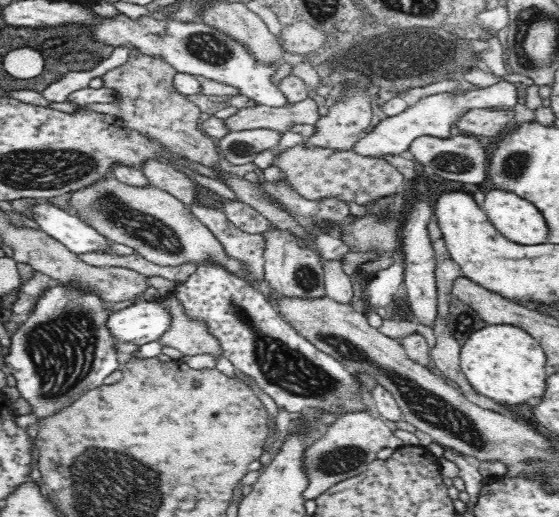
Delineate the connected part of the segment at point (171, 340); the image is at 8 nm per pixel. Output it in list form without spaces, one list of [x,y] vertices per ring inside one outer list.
[[[171,295],[168,298],[158,300],[172,316],[172,324],[169,331],[159,340],[162,347],[176,348],[182,355],[198,355],[198,353],[210,353],[215,359],[221,355],[221,347],[208,332],[208,328],[201,321],[192,320],[183,312],[179,300]]]

